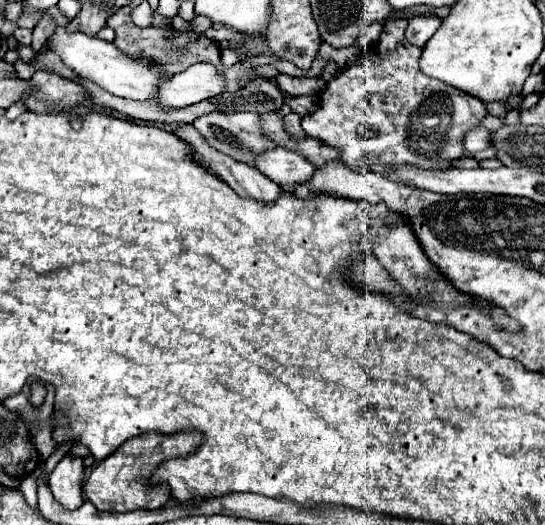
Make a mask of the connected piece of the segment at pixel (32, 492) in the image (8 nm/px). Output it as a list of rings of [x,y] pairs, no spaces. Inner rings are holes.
[[[33,474],[27,476],[27,478],[21,482],[19,490],[25,494],[27,504],[33,506],[33,508],[37,508],[37,484],[35,484],[35,476],[33,476]]]

